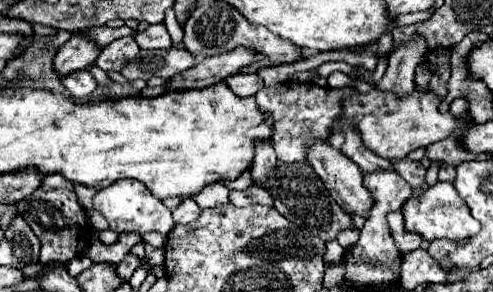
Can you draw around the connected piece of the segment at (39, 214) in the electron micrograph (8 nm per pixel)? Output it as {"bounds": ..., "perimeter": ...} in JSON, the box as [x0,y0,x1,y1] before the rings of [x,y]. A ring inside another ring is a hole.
{"bounds":[17,174,89,262],"perimeter":[[[51,174],[43,180],[43,184],[27,198],[17,204],[17,212],[25,218],[25,222],[33,228],[35,236],[41,242],[39,262],[71,262],[79,256],[89,242],[89,220],[85,210],[79,206],[75,198],[73,184],[61,174]]]}

